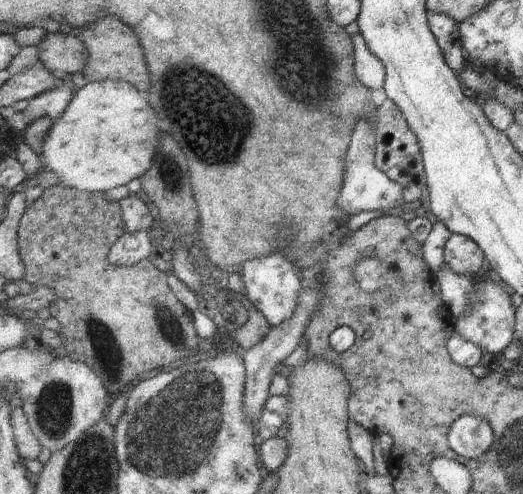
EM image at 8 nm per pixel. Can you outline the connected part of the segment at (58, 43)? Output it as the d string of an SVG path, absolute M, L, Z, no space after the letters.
M59 31L47 33L38 48L41 65L49 71L63 77L82 80L89 53L79 36Z

